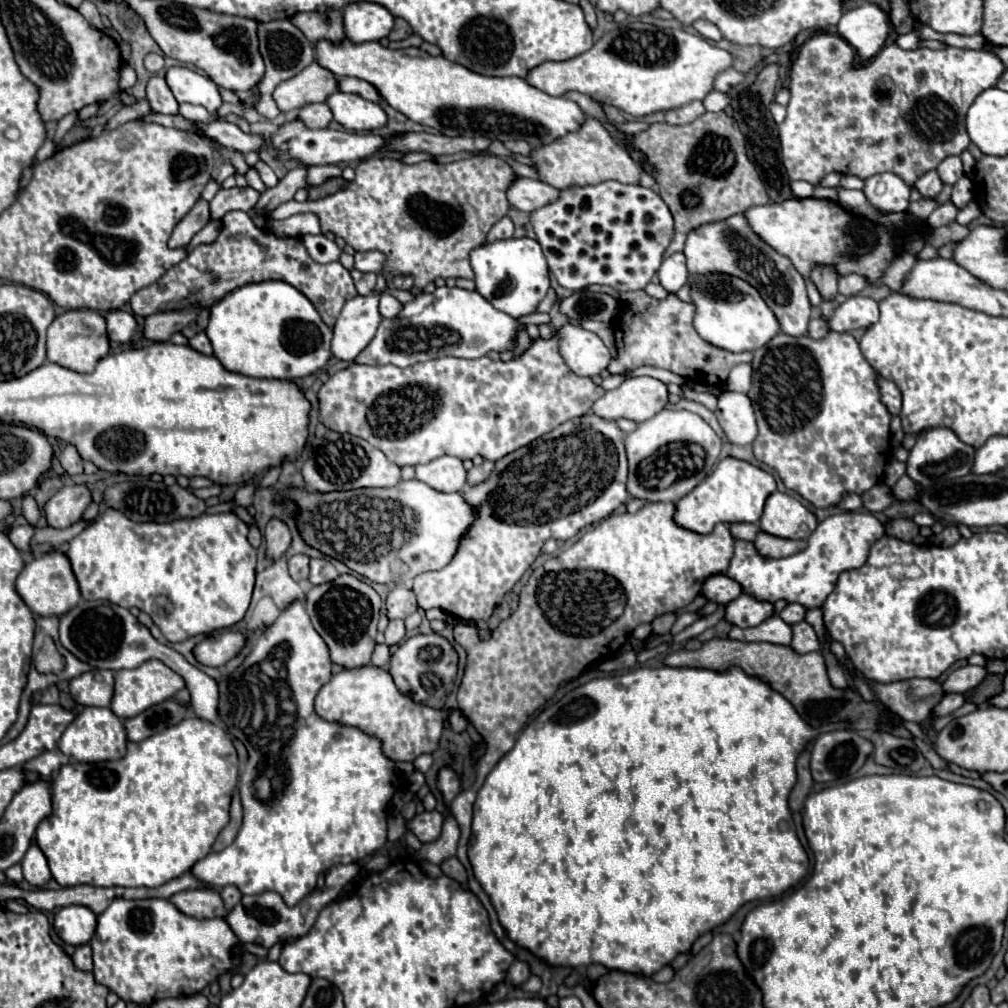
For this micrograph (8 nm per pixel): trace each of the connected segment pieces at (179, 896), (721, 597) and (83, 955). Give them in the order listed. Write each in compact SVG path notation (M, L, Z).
M191 888L185 892L177 892L169 898L183 914L195 918L225 918L227 908L215 888Z
M723 574L709 576L701 586L701 596L705 596L709 602L715 604L727 604L735 600L739 594L741 594L741 586Z
M89 944L77 946L77 948L75 948L75 954L73 954L71 958L73 958L73 964L75 964L77 970L83 970L83 972L91 972L91 970L93 970L91 946L89 946Z

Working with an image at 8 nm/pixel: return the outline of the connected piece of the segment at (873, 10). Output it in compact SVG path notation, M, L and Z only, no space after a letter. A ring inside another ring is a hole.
M871 2L845 12L837 24L837 32L845 38L863 60L873 58L889 36L889 16Z

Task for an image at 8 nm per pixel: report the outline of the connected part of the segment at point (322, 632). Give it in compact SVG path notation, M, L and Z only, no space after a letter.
M341 574L329 584L313 586L307 592L307 604L305 604L315 630L329 646L331 662L347 670L371 664L371 654L377 636L377 622L379 622L379 606L381 606L379 594L375 594L375 590L369 584L361 582L353 574Z

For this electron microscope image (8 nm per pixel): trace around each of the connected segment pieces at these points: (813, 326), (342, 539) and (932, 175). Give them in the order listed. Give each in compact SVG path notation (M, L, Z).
M817 318L817 320L811 320L809 322L809 338L813 338L813 340L821 340L821 338L825 338L827 336L827 322L823 320L823 318Z
M401 480L393 488L361 488L327 494L319 494L313 490L293 490L291 498L295 498L299 504L297 528L309 546L319 548L327 556L337 556L337 560L341 560L353 572L379 584L399 584L405 580L413 580L423 572L445 568L455 558L459 542L475 524L477 514L461 492L437 492L419 480Z
M929 170L929 172L925 172L925 174L917 180L915 188L917 188L925 198L927 198L927 196L929 196L929 198L935 198L935 196L941 192L943 182L941 182L937 170Z

